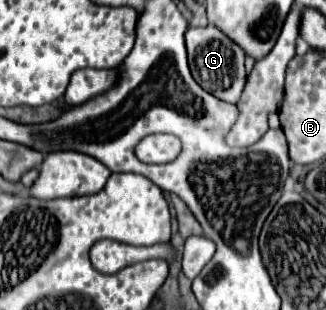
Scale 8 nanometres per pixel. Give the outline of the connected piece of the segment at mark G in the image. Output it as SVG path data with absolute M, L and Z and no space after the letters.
M214 25L188 29L186 31L186 49L188 49L190 71L192 71L192 77L198 81L198 85L222 101L236 103L240 99L244 83L246 83L244 51Z

